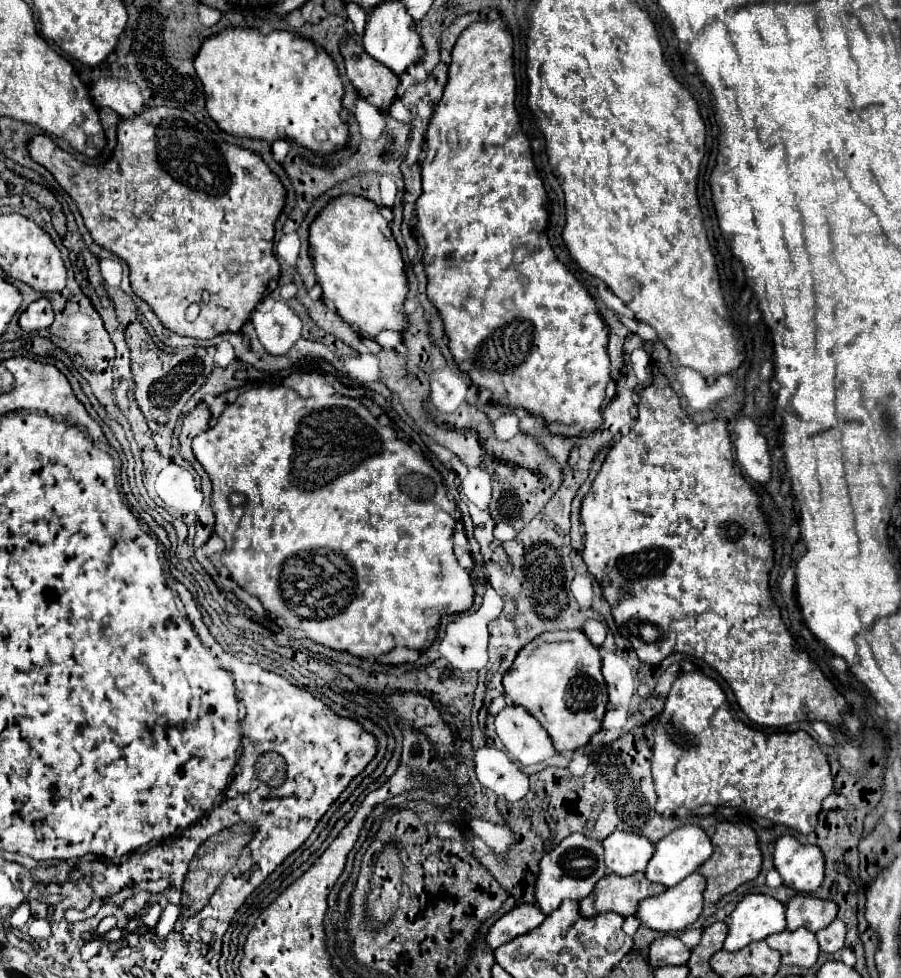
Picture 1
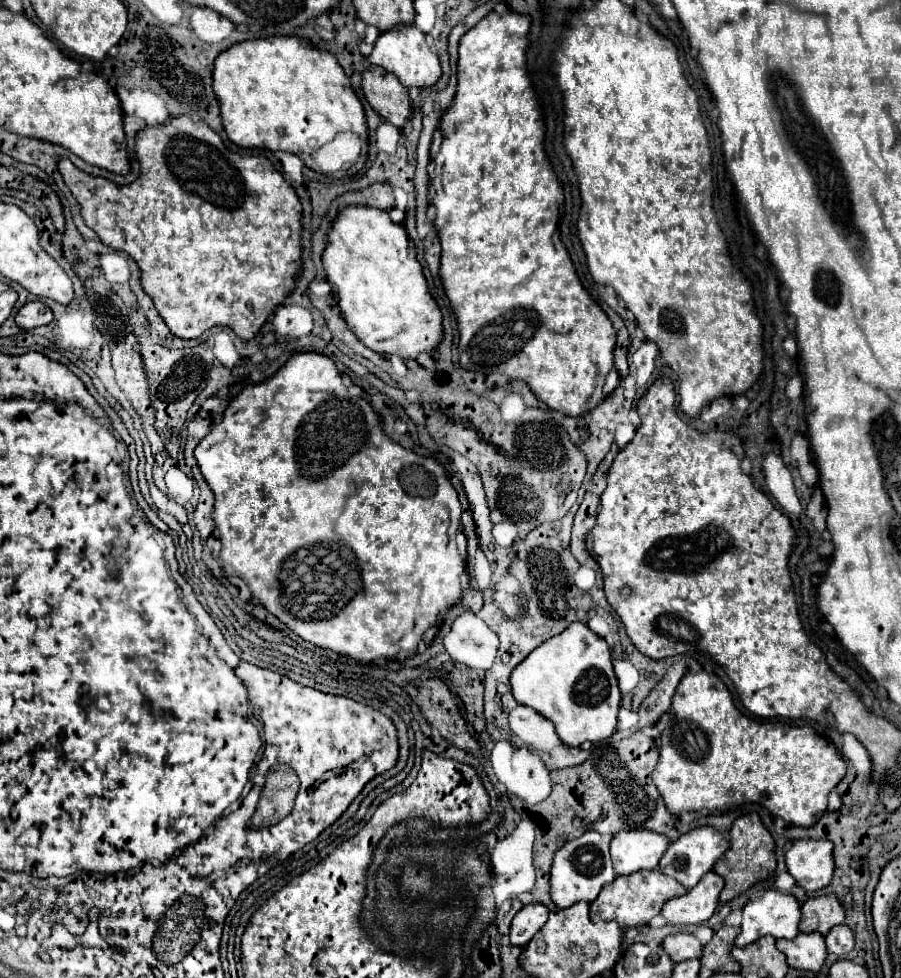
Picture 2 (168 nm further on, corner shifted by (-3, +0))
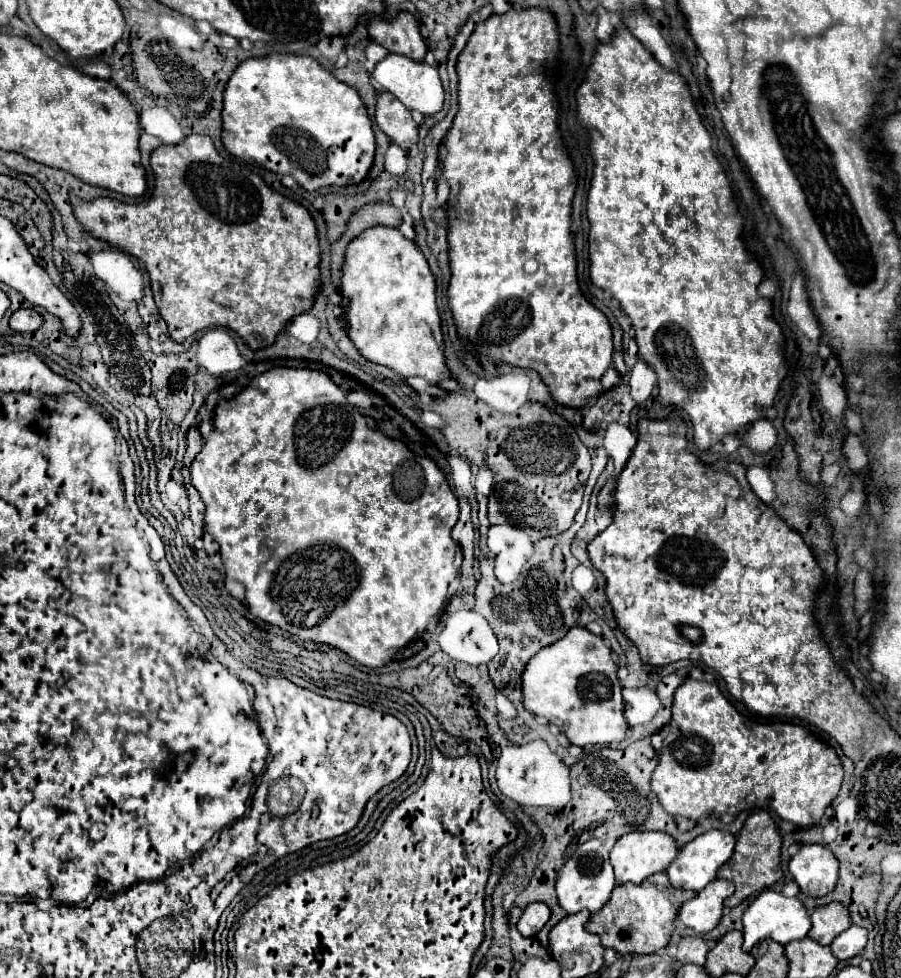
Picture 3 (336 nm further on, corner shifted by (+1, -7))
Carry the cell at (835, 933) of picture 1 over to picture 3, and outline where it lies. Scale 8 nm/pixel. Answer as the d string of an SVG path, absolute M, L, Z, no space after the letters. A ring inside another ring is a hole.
M851 926L831 942L831 950L839 960L851 960L863 952L865 944L867 944L867 930L861 926Z

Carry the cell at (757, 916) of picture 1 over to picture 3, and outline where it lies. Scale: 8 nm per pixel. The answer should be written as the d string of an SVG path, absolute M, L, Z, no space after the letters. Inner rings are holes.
M763 890L745 910L743 914L743 950L749 952L757 942L765 940L765 938L773 938L779 944L789 944L793 940L803 940L807 936L807 932L811 930L811 918L807 908L803 906L803 902L799 898L787 898L781 892L773 892L773 890Z

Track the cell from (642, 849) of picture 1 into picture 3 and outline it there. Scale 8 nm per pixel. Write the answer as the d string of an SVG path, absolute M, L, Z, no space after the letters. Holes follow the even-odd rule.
M629 832L621 836L613 850L611 850L611 864L615 868L615 876L619 884L631 882L631 884L641 884L647 876L655 872L665 872L669 868L669 862L677 856L677 842L673 836L665 832Z

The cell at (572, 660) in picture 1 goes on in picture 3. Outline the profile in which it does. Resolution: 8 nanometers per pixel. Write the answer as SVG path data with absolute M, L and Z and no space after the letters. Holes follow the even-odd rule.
M581 626L569 630L569 634L561 638L561 642L547 646L545 650L541 650L541 654L529 660L529 666L523 674L523 704L535 716L545 716L551 724L559 726L575 746L619 744L621 740L625 740L625 734L629 730L623 716L625 704L621 698L621 684L617 678L617 666L611 658L611 650L601 636L595 636Z

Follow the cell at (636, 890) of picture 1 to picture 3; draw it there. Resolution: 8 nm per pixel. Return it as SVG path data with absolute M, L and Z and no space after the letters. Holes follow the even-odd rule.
M657 872L643 880L641 884L621 884L613 890L609 902L599 912L591 914L585 924L587 932L593 932L601 938L605 948L613 948L619 956L625 954L653 954L663 952L669 946L671 936L675 934L675 920L679 908L691 900L697 892L677 890L671 886L665 872Z

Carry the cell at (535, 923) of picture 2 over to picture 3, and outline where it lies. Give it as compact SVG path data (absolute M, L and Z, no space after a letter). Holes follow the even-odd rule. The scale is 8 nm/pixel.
M543 902L529 904L523 910L523 916L521 916L519 924L517 924L519 926L519 932L523 936L535 936L547 924L549 916L551 916L551 910L549 910L547 904L543 904Z

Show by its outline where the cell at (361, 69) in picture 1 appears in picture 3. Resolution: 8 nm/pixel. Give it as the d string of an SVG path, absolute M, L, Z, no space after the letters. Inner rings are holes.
M389 92L377 94L377 112L375 120L379 128L391 138L393 144L401 146L405 152L417 144L417 124L411 118L411 112Z

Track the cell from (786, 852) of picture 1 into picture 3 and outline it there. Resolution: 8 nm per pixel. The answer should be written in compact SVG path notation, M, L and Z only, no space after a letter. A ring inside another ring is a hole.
M803 844L791 858L789 870L801 892L813 898L829 894L839 878L839 862L835 854L821 844Z

